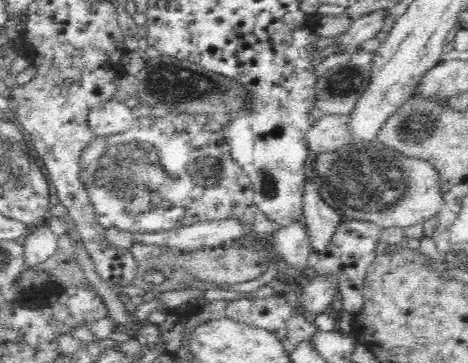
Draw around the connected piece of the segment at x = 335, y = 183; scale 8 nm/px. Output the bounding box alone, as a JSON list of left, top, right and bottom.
[312,140,443,229]

